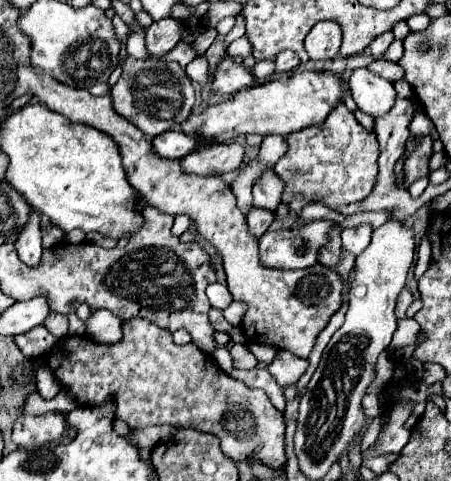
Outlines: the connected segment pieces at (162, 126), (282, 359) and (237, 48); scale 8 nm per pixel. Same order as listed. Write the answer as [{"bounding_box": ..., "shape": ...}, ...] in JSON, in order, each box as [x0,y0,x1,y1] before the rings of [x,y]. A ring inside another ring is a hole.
[{"bounding_box":[111,57,195,137],"shape":[[[129,57],[123,63],[123,73],[111,89],[113,107],[119,115],[135,123],[147,137],[157,137],[169,129],[179,129],[179,125],[189,117],[195,103],[195,91],[185,75],[185,69],[177,61],[139,61]]]},{"bounding_box":[269,351,309,385],"shape":[[[279,351],[275,361],[269,365],[269,373],[277,379],[279,385],[293,385],[297,383],[305,371],[309,367],[309,361],[307,359],[301,359],[301,357],[295,357],[293,353],[287,353],[287,351]]]},{"bounding_box":[227,37,251,57],"shape":[[[239,37],[237,41],[233,41],[231,45],[229,45],[229,49],[227,49],[227,53],[229,53],[232,57],[247,57],[247,55],[251,55],[251,43],[247,41],[247,37]]]}]

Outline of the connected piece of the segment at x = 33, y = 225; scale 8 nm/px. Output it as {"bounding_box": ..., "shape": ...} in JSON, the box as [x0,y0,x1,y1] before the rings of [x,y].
{"bounding_box":[13,207,41,265],"shape":[[[33,207],[29,209],[27,225],[21,229],[21,233],[13,245],[23,263],[27,263],[27,265],[39,263],[39,259],[41,259],[41,215]]]}

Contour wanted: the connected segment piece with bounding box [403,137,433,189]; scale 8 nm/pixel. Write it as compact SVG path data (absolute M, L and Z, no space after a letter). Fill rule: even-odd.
M419 137L417 139L417 149L405 159L405 179L403 179L403 187L407 189L411 183L415 183L417 179L425 177L429 173L429 157L431 157L431 145L433 139L431 137Z

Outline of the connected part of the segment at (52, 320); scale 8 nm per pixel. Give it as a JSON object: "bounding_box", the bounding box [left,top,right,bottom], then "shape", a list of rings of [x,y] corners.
{"bounding_box":[43,313,68,339],"shape":[[[52,313],[43,325],[58,339],[68,333],[68,318],[64,314]]]}

